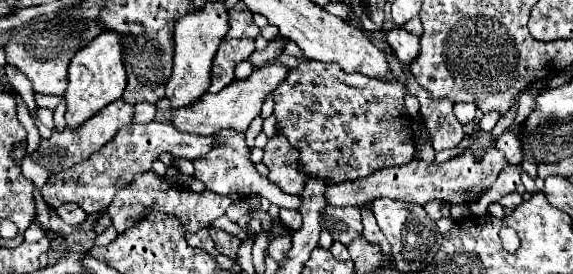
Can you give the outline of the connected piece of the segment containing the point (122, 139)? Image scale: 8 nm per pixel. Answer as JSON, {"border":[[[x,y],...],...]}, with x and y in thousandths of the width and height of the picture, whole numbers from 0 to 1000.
{"border":[[[264,442],[257,456],[222,456],[215,464],[194,522],[187,522],[180,544],[173,544],[159,580],[152,580],[141,602],[129,602],[117,624],[89,639],[82,675],[72,690],[79,734],[86,755],[99,763],[110,741],[131,741],[145,755],[148,777],[166,777],[176,763],[187,763],[187,748],[197,734],[197,712],[222,682],[239,631],[253,631],[264,617],[264,595],[277,580],[281,558],[298,558],[302,573],[319,573],[330,588],[340,588],[344,573],[361,566],[372,529],[379,522],[375,500],[351,500],[340,485],[316,485],[295,449]]]}

